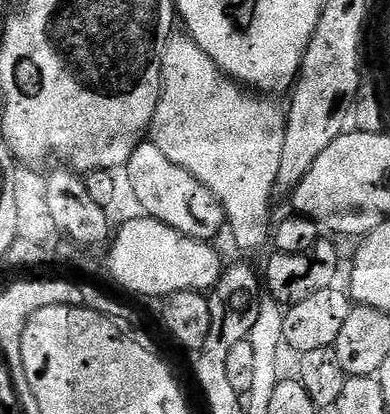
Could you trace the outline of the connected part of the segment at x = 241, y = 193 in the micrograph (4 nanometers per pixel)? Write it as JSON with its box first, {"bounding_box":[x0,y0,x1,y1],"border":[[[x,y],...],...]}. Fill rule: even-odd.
{"bounding_box":[150,31,286,252],"border":[[[173,31],[162,50],[162,78],[160,101],[150,129],[150,140],[162,150],[170,162],[188,171],[216,195],[224,207],[227,231],[240,252],[260,252],[269,246],[274,232],[272,196],[276,192],[278,166],[282,166],[282,142],[286,142],[284,121],[286,112],[275,104],[275,99],[265,98],[221,72],[202,50],[192,41],[187,31]]]}

